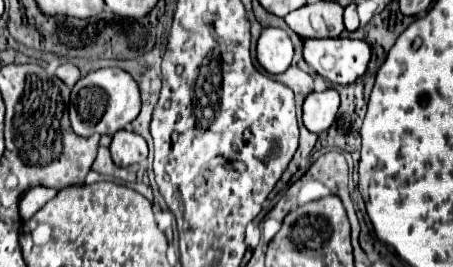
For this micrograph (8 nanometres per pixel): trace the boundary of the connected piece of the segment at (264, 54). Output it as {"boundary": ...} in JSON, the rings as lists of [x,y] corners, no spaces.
{"boundary":[[[272,27],[262,31],[256,47],[256,57],[258,57],[258,63],[268,73],[272,75],[284,73],[292,63],[292,55],[294,55],[294,47],[286,31],[272,29]]]}

